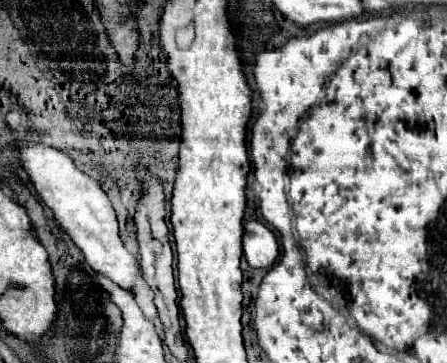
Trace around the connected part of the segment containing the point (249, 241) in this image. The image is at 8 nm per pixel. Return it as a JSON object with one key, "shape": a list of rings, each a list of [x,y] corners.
{"shape":[[[244,222],[244,256],[252,268],[272,268],[280,256],[280,246],[274,232],[258,222]]]}

